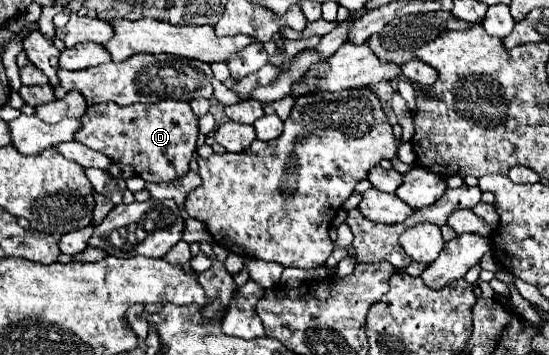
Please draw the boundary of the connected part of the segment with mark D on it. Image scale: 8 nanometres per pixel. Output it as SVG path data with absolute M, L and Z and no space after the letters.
M165 99L155 105L135 103L127 107L115 103L87 105L81 121L83 127L73 141L107 155L115 163L131 165L147 183L171 183L189 173L189 161L197 151L199 119L185 101Z

